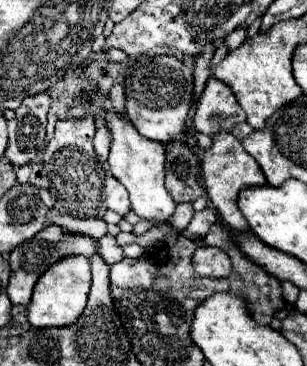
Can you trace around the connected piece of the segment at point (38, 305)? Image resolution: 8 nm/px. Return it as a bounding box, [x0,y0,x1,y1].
[28,257,90,327]

